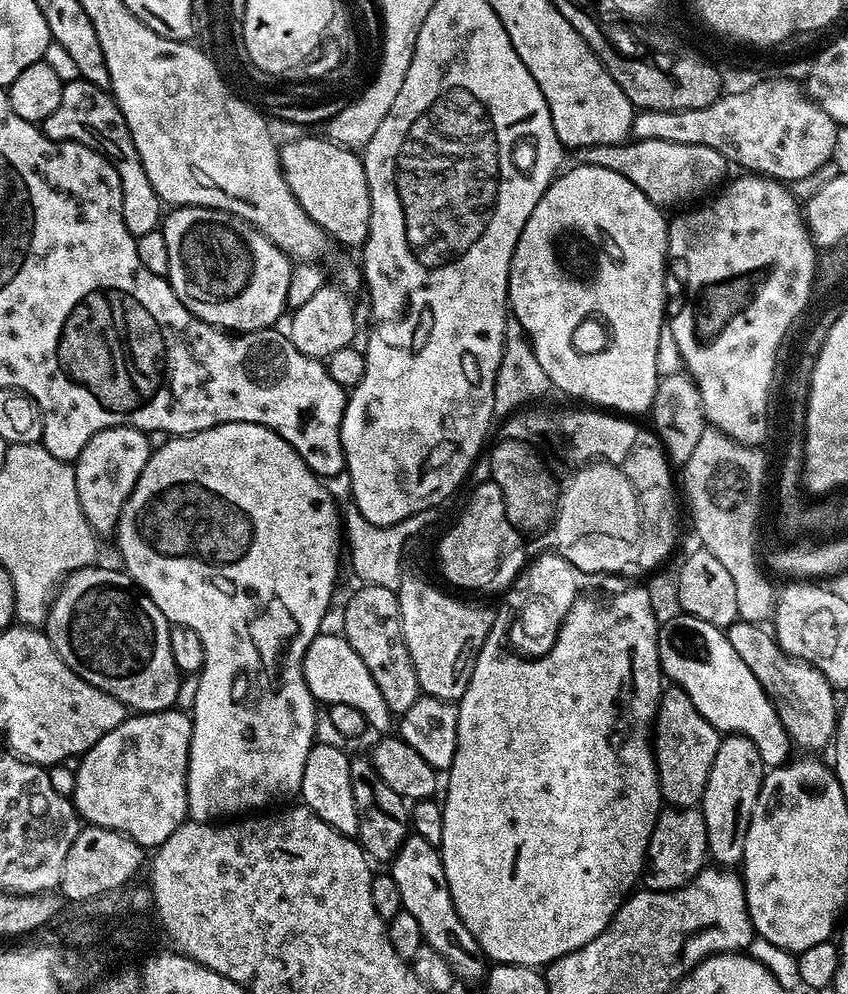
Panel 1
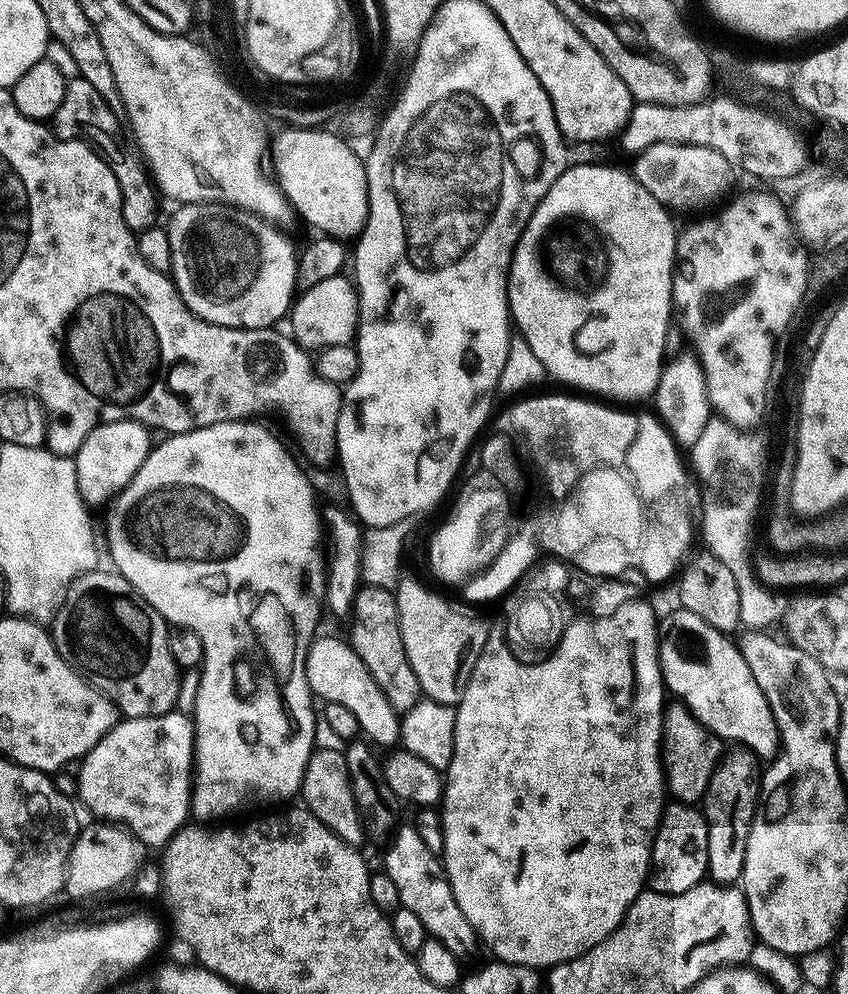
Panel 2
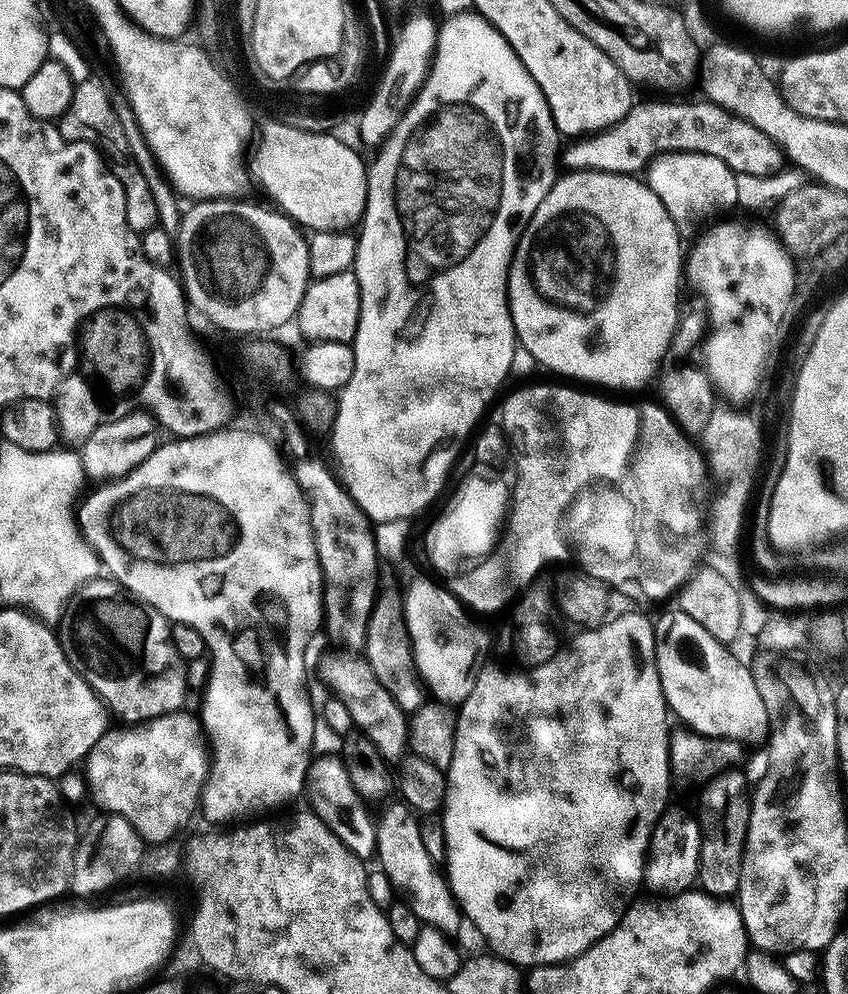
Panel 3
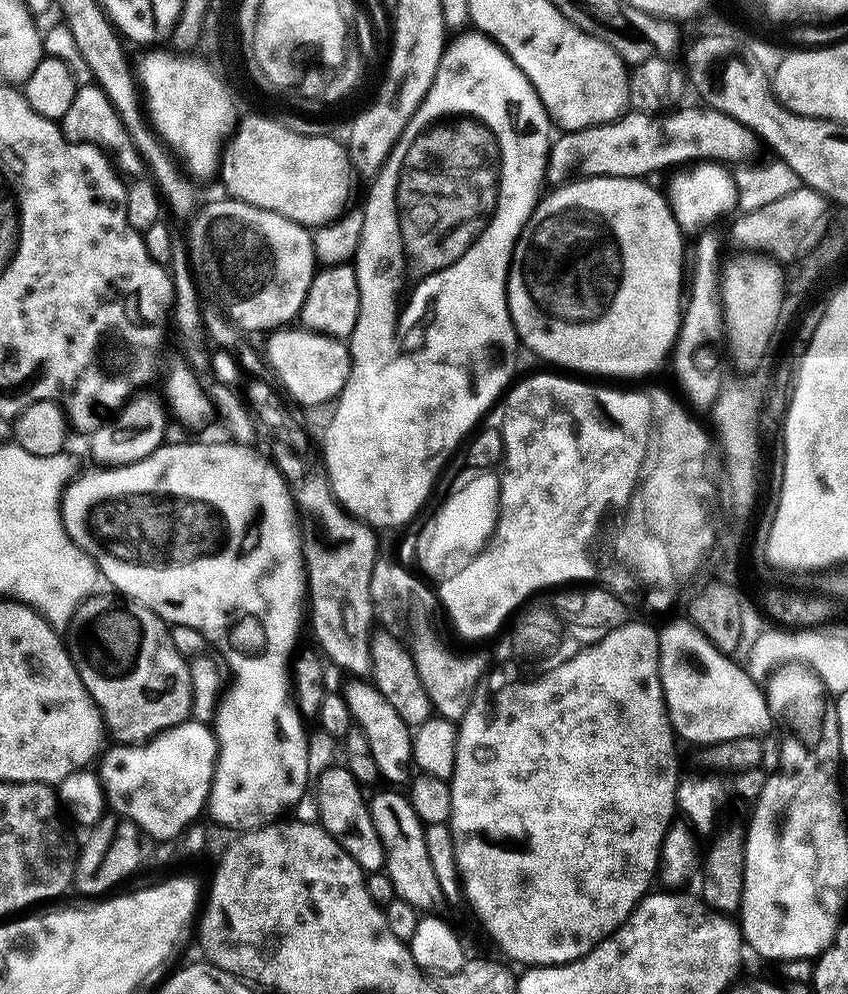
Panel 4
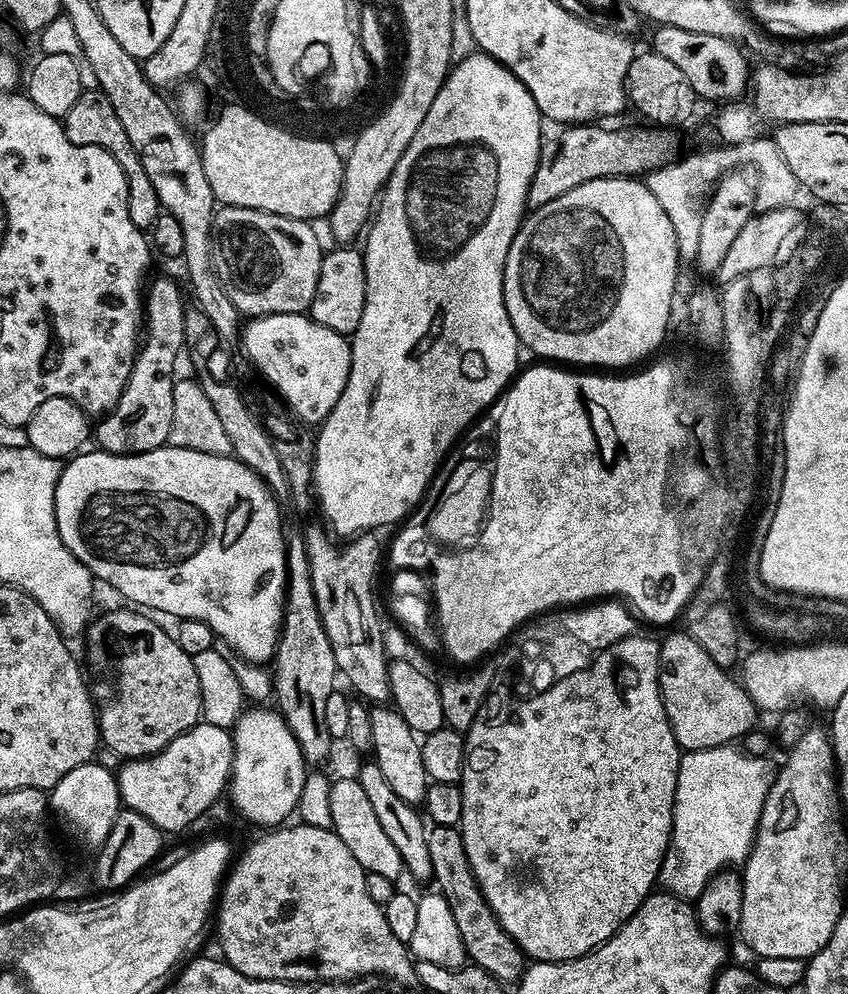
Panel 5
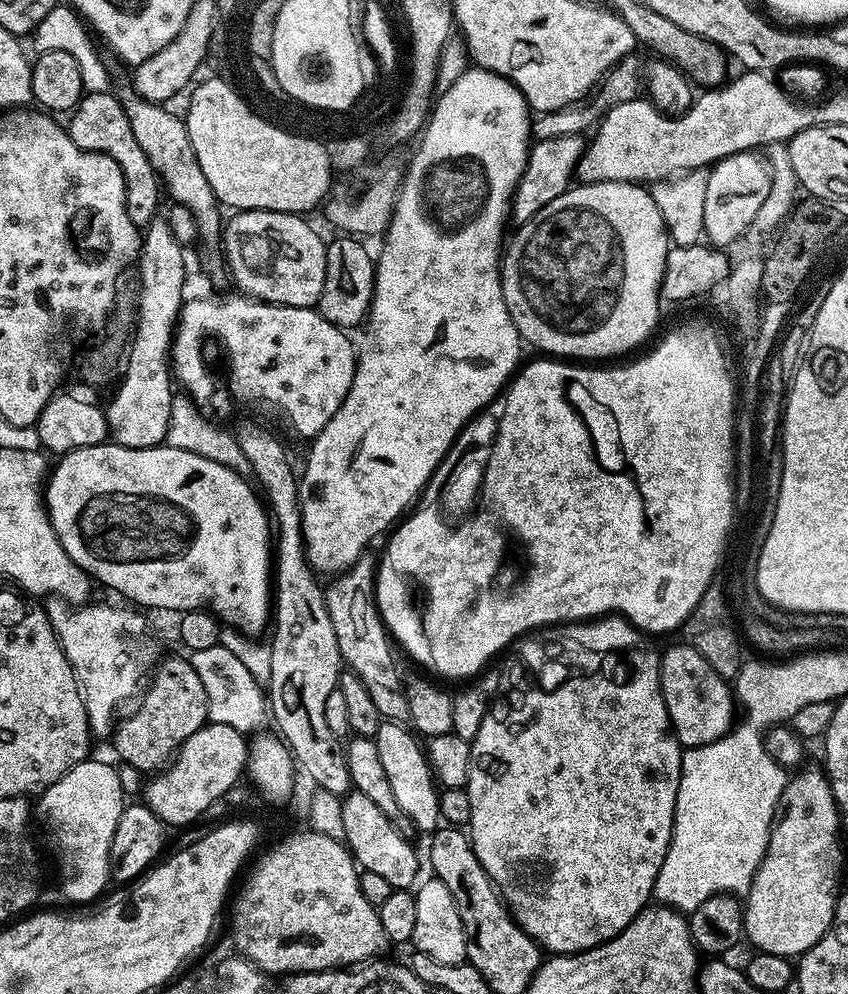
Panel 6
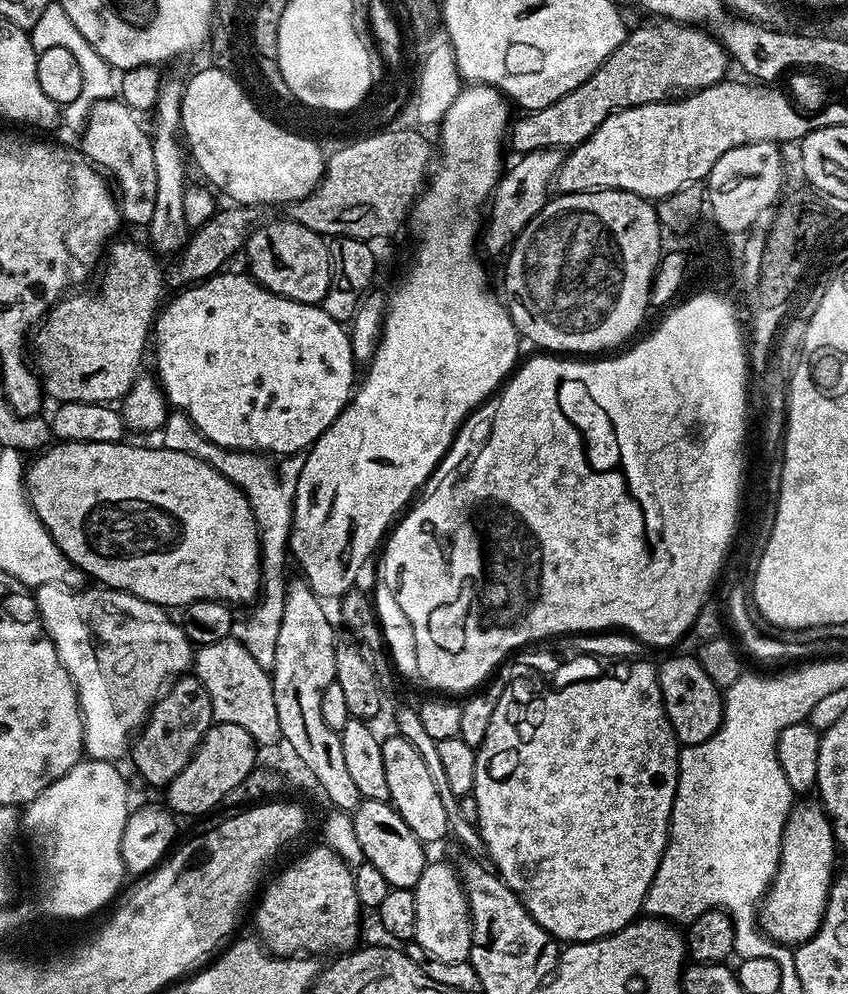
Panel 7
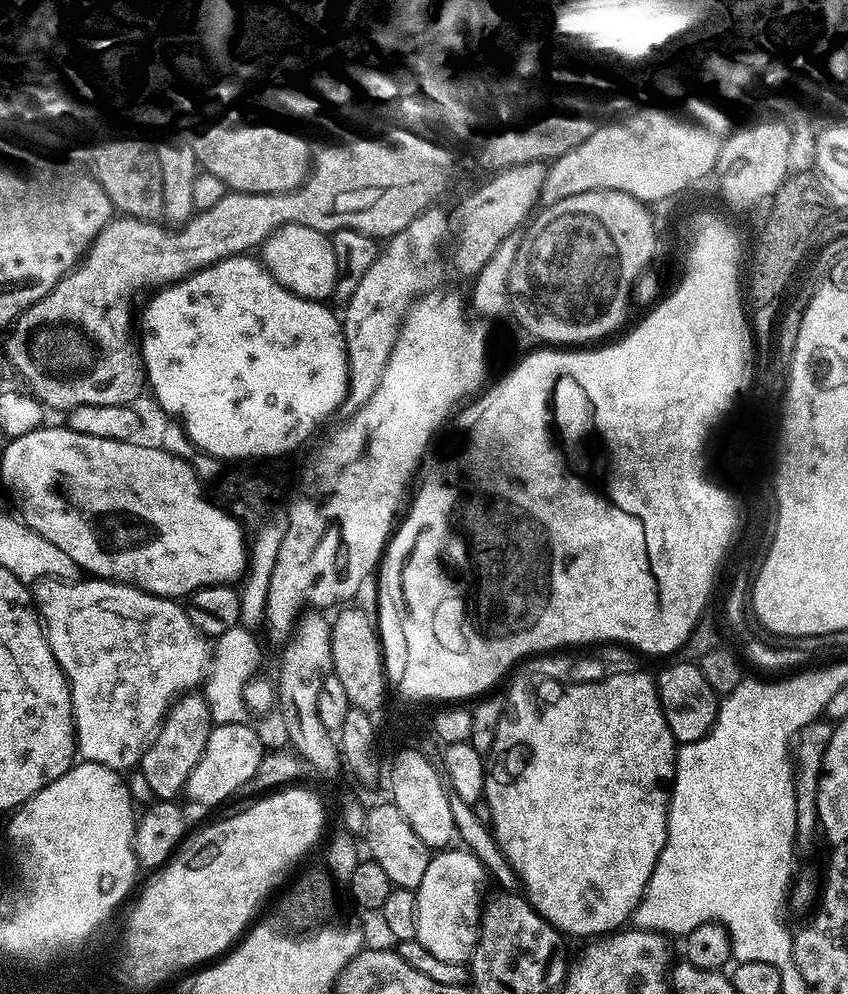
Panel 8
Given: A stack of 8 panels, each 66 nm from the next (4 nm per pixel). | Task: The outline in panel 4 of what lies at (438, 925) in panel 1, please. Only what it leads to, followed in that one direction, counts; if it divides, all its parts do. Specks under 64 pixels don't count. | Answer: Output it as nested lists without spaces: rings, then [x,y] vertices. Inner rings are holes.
[[[388,790],[392,792],[371,793],[368,800],[368,809],[374,822],[374,830],[378,830],[378,838],[382,842],[386,853],[386,871],[388,877],[394,882],[394,890],[397,897],[418,910],[432,910],[436,903],[444,900],[442,890],[438,886],[438,878],[434,875],[434,865],[430,863],[430,854],[426,854],[425,823],[420,820],[418,814],[411,805],[409,797],[400,790]]]

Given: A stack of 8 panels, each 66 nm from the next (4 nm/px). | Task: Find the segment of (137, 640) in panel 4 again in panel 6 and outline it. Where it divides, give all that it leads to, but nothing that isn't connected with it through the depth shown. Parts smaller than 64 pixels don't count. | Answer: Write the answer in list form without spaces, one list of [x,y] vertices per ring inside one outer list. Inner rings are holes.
[[[172,656],[169,660],[161,659],[136,706],[136,712],[117,723],[110,743],[130,767],[147,774],[163,769],[180,751],[186,738],[209,723],[205,687],[188,658],[179,660]]]

